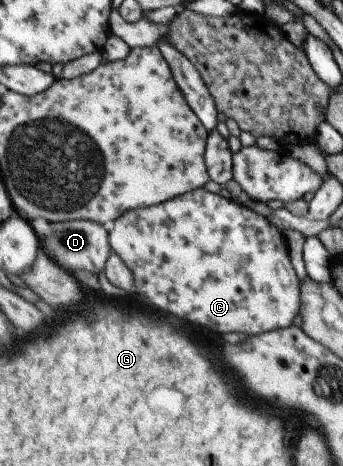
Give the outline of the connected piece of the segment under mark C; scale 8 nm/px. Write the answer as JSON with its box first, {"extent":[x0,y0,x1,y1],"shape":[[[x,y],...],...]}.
{"extent":[110,187,301,335],"shape":[[[204,187],[198,188],[193,192],[188,192],[173,200],[168,200],[163,204],[126,212],[110,227],[110,241],[112,250],[132,271],[137,292],[143,298],[149,298],[149,302],[153,302],[163,312],[173,314],[173,316],[177,316],[177,318],[181,318],[181,320],[185,320],[185,322],[189,322],[193,326],[199,326],[199,328],[205,328],[205,330],[211,330],[211,332],[243,332],[243,334],[256,335],[292,327],[295,318],[299,314],[301,315],[300,281],[297,278],[297,272],[295,272],[295,267],[292,263],[290,246],[284,231],[273,226],[267,220],[267,217],[257,214],[251,208],[237,204],[231,198],[224,198],[217,193],[209,192]]]}

